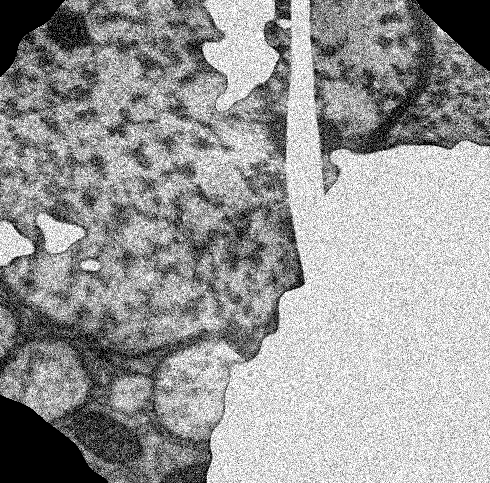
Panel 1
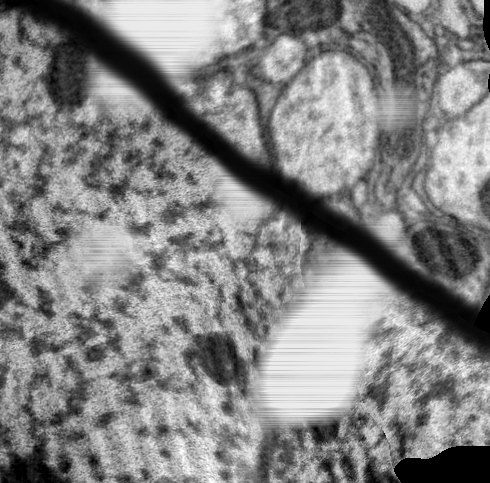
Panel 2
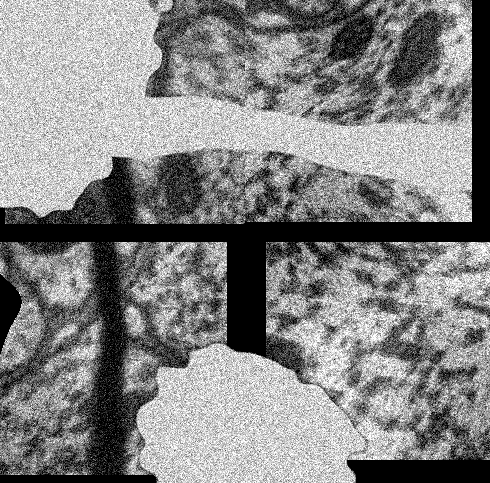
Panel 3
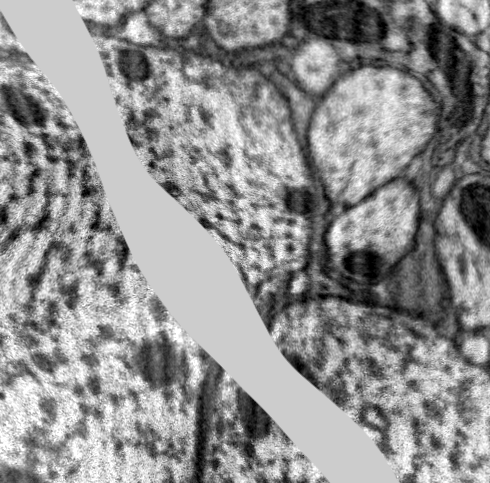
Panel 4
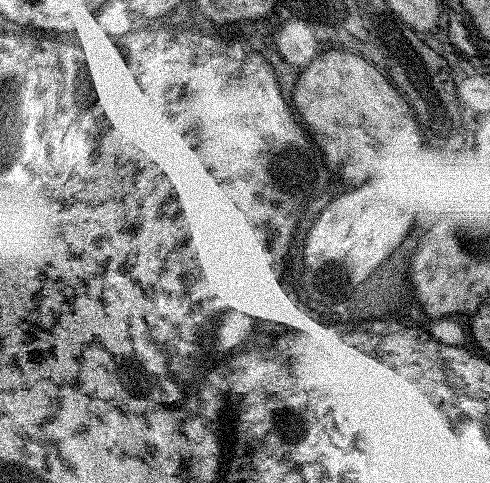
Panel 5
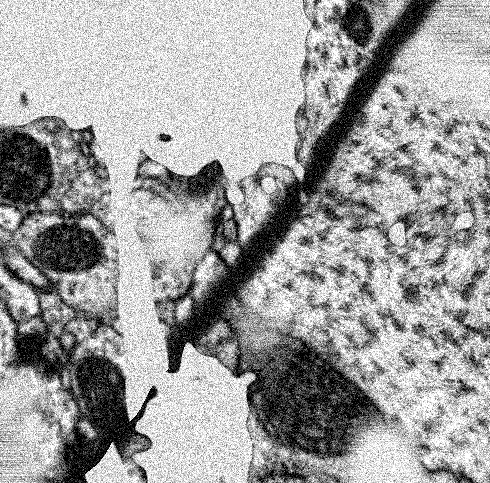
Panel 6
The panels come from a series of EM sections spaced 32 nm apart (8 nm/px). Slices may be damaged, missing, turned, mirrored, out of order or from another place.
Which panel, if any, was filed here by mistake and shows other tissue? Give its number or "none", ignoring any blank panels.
6

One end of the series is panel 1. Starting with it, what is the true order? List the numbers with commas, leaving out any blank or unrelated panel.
1, 4, 5, 2, 3

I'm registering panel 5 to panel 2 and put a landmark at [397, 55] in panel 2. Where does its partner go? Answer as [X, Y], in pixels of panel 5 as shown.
[409, 64]

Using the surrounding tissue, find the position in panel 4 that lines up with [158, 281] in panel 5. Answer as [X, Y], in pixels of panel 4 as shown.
[248, 242]

